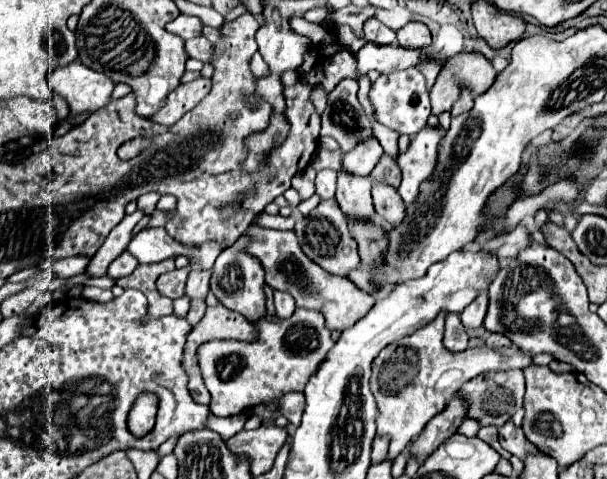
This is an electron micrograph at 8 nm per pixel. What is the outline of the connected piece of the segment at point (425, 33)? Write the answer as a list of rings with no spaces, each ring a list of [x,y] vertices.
[[[409,22],[397,32],[397,42],[403,48],[425,48],[431,44],[431,32],[423,22]]]

